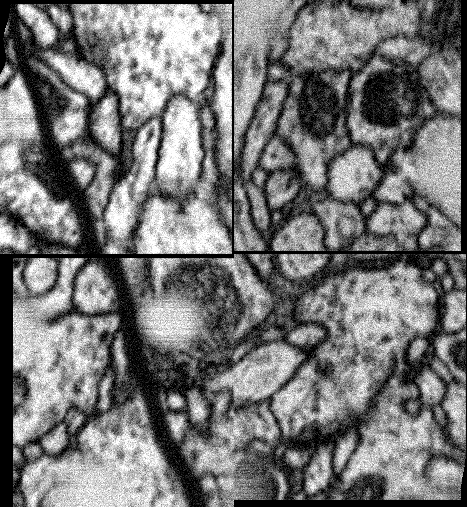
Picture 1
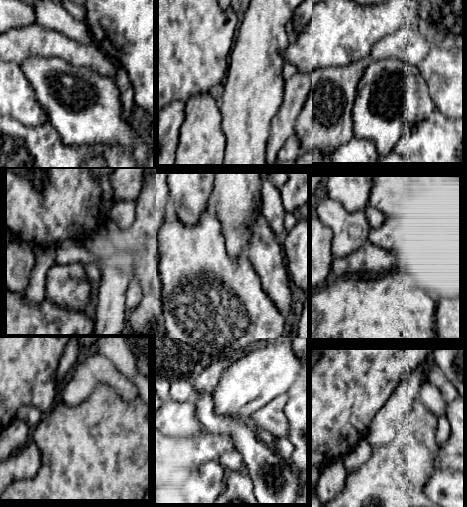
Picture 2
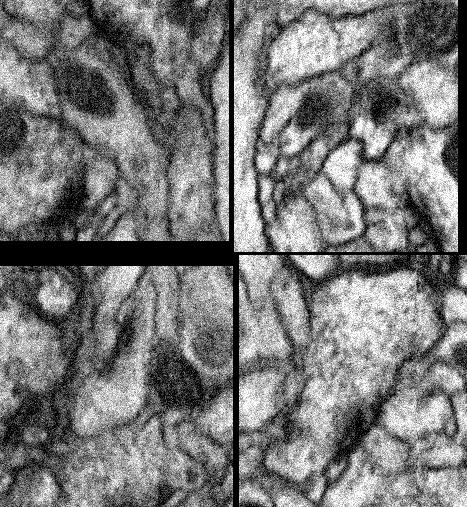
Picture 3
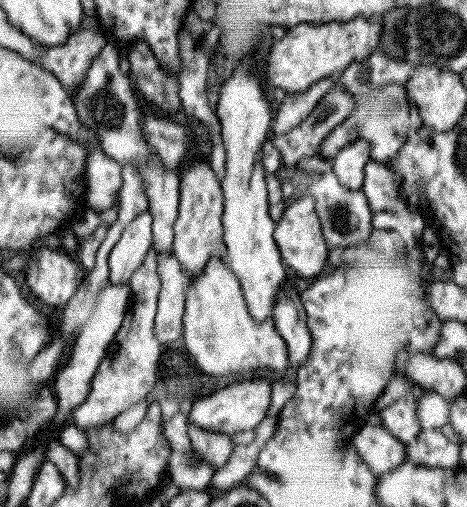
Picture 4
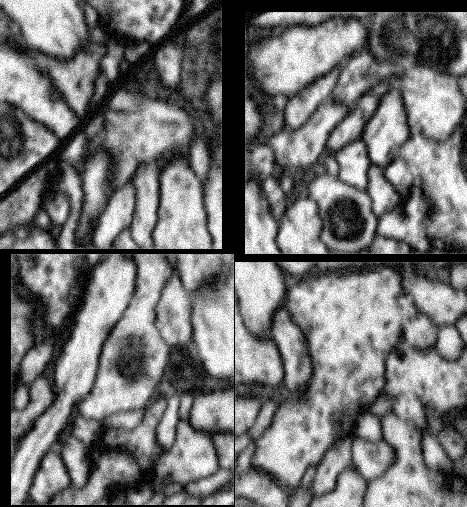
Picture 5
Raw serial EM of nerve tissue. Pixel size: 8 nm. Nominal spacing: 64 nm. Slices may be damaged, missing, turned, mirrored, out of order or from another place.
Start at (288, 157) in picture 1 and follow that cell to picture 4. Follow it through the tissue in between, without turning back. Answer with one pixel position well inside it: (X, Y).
(272, 159)

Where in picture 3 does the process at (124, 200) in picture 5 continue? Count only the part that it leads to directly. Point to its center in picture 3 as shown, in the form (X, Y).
(122, 274)

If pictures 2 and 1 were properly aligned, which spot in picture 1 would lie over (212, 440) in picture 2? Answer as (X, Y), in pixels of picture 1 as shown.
(207, 457)

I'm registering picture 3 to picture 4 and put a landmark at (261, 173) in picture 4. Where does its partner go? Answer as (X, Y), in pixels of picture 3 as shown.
(252, 171)

